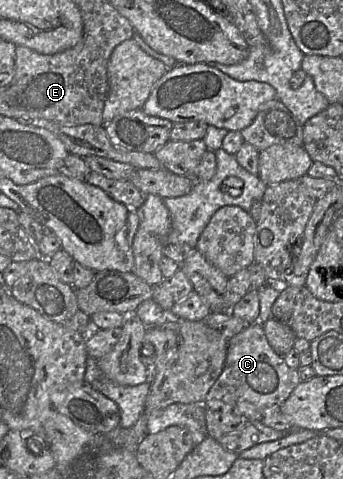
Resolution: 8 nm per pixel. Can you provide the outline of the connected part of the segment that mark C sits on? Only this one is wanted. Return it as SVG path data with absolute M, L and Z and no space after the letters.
M255 322L228 340L223 370L203 404L210 410L261 421L267 414L279 411L280 406L300 382L298 370L289 367L283 356L271 348L263 324Z

